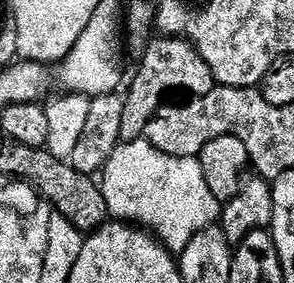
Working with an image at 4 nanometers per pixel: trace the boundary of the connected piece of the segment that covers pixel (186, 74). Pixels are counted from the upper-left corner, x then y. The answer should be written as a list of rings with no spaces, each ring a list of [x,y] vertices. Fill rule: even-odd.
[[[158,37],[147,46],[146,50],[141,52],[140,59],[142,64],[138,67],[138,72],[134,75],[134,80],[130,83],[130,92],[124,95],[124,113],[120,117],[120,133],[125,142],[131,143],[137,139],[143,138],[146,134],[146,126],[148,121],[152,121],[154,115],[158,114],[163,106],[165,97],[169,91],[191,91],[189,94],[194,97],[207,95],[214,90],[216,84],[212,77],[212,69],[208,69],[208,65],[204,61],[204,57],[200,55],[197,49],[185,39],[177,37]]]

